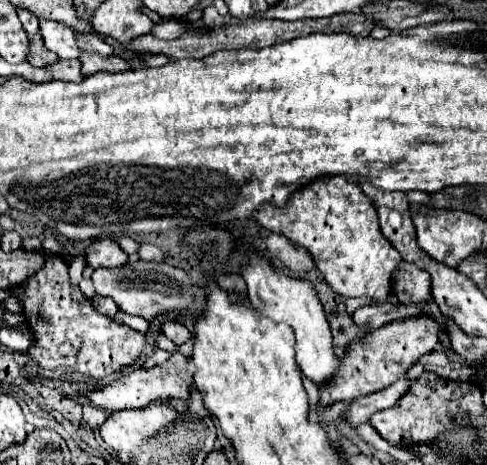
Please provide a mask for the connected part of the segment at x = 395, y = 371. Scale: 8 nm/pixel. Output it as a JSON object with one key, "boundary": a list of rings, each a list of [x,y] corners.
{"boundary":[[[418,314],[404,320],[384,324],[382,328],[366,334],[362,340],[352,342],[350,350],[340,360],[340,370],[332,384],[320,394],[320,404],[330,406],[340,400],[352,400],[378,390],[388,388],[392,382],[404,378],[404,374],[424,356],[430,354],[442,342],[444,326],[430,314]]]}

